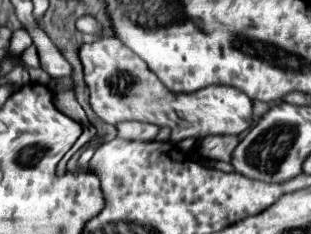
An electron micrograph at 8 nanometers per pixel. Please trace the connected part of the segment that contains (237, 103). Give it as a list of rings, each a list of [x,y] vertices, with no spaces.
[[[92,16],[79,18],[76,27],[97,36],[92,44],[80,46],[80,60],[84,66],[84,80],[90,88],[90,106],[102,122],[116,126],[118,122],[138,120],[168,126],[172,128],[174,144],[184,138],[200,140],[208,134],[242,134],[254,126],[252,100],[242,90],[216,84],[192,94],[172,94],[152,74],[148,64],[126,48],[116,34],[103,34],[103,27]]]

